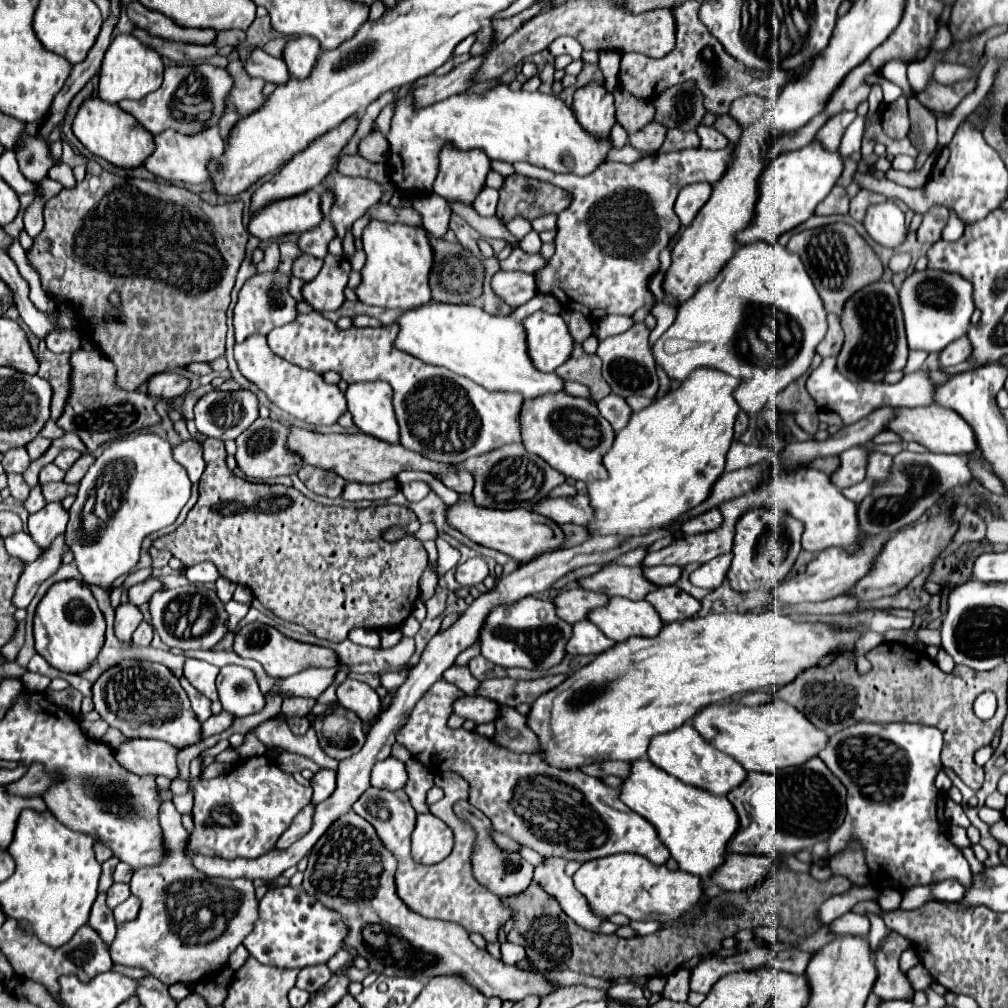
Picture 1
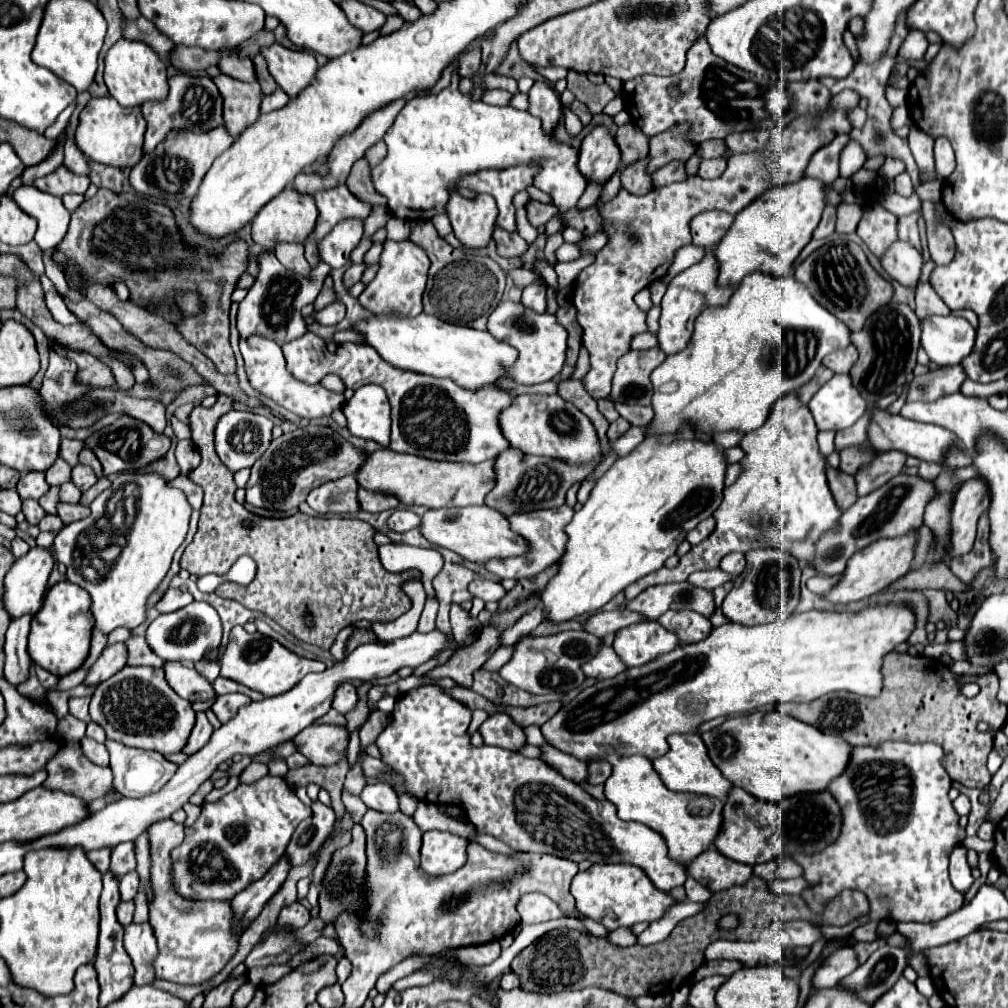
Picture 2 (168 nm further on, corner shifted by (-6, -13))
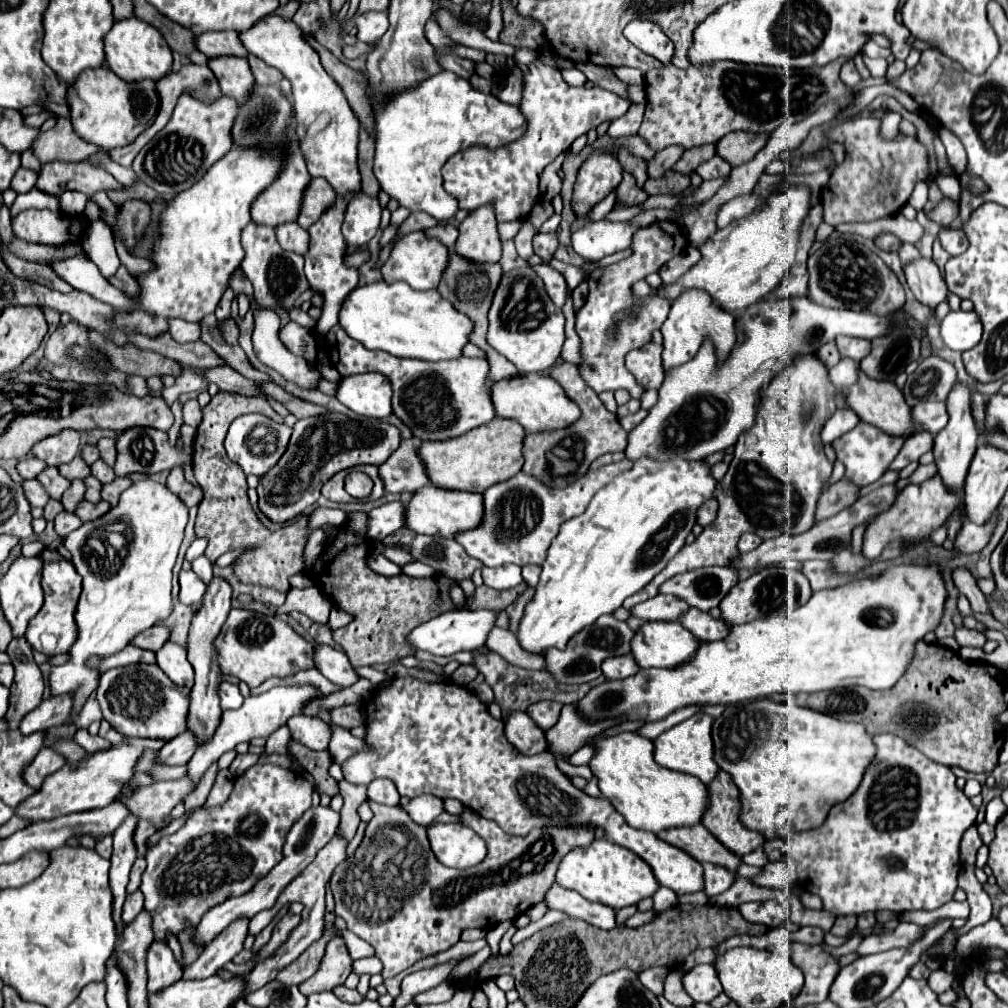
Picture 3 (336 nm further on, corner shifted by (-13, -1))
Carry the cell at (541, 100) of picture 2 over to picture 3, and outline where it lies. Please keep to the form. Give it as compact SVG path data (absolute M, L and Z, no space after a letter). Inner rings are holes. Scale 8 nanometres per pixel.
M531 63L529 71L523 73L523 99L519 103L519 111L527 121L523 135L517 141L503 145L501 149L469 147L463 153L455 153L455 157L451 157L451 161L447 161L447 165L443 167L445 191L459 201L459 209L473 211L473 209L479 209L483 205L493 205L497 221L525 219L539 201L539 195L541 195L539 175L543 173L543 169L551 161L555 161L557 155L567 151L577 137L585 135L589 129L599 127L605 121L615 121L615 119L623 117L627 113L627 109L629 109L629 103L611 91L605 91L601 87L591 87L591 89L569 87L563 81L559 69L549 67L545 63Z

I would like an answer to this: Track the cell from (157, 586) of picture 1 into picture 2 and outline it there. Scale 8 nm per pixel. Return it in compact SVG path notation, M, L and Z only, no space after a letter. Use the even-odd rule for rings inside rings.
M170 587L162 599L156 603L156 609L160 613L172 613L174 609L182 609L184 605L188 605L192 601L192 595L188 591L182 591L182 589L174 589Z

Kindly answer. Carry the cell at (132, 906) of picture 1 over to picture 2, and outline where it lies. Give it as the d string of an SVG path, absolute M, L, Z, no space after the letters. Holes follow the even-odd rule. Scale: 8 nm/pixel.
M148 921L132 923L126 927L124 949L132 957L134 967L136 967L134 983L136 985L150 985L154 979L152 959L156 957L156 937L154 937Z

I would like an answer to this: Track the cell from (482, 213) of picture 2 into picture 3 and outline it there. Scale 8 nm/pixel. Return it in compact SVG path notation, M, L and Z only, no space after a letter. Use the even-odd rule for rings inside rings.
M491 207L473 211L459 225L459 239L455 253L471 263L497 263L501 259L501 239L497 233L497 221Z

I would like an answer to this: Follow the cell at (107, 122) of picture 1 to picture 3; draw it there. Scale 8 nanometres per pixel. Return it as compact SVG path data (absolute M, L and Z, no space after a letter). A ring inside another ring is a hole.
M105 67L83 71L67 89L65 99L71 111L71 123L75 133L103 149L113 149L131 143L153 123L159 109L155 81L143 79L127 83Z

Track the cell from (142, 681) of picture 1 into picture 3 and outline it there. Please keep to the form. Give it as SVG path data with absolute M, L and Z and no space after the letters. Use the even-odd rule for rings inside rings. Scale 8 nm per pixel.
M145 663L109 669L101 673L99 687L95 691L103 711L103 719L115 725L121 735L163 737L167 741L183 733L183 725L187 721L189 693L191 689L167 681L167 675L157 665Z

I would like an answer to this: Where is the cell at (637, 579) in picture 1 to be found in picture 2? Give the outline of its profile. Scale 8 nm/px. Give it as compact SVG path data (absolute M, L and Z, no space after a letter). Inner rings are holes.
M684 581L648 587L636 599L626 599L624 609L636 611L646 619L658 619L662 613L670 609L692 609L708 617L714 611L714 599L710 591L692 587Z

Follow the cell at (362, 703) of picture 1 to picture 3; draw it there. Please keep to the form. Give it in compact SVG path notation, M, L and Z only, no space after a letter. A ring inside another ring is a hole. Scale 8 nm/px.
M321 643L313 645L313 663L335 685L351 687L359 679L347 655L329 645L321 645Z

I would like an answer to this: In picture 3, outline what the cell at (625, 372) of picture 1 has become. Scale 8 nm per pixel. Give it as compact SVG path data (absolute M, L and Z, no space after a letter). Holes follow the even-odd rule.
M651 341L643 349L635 349L627 355L627 369L645 389L659 389L665 379L661 353L663 353L663 347Z

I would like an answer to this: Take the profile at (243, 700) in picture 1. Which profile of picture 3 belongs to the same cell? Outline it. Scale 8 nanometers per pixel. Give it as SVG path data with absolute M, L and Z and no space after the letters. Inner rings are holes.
M221 681L219 685L219 699L221 699L221 709L239 709L239 705L243 705L243 697L239 693L239 687L229 683L229 681Z

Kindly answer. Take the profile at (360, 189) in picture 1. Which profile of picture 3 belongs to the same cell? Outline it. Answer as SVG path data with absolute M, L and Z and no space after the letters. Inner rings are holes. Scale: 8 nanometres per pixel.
M321 179L309 181L299 207L297 225L309 229L323 215L327 205L331 205L331 201L335 201L335 191L331 191L331 185L327 185L327 181Z

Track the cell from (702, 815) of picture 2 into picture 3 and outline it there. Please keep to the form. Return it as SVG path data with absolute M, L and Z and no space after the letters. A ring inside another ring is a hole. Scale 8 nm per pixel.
M623 731L613 737L595 739L593 747L595 755L589 761L589 769L597 777L601 795L623 815L627 825L659 833L671 827L691 827L701 823L703 809L707 809L707 787L693 775L657 765L651 739Z

